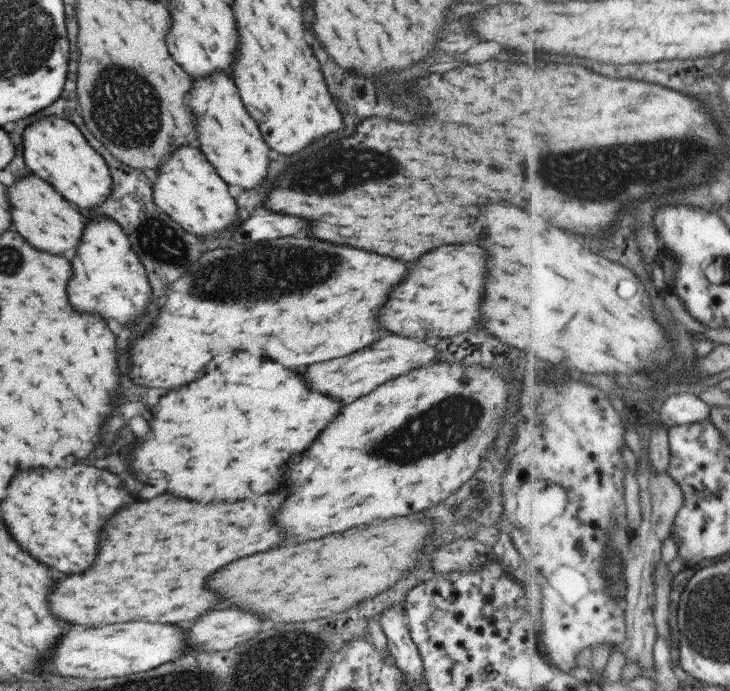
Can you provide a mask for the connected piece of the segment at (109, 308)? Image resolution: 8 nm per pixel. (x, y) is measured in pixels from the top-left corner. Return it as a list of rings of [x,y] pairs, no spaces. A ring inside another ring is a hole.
[[[104,219],[86,222],[80,245],[73,254],[74,276],[68,284],[68,296],[76,310],[100,316],[104,320],[116,320],[120,326],[136,324],[138,316],[148,312],[152,300],[152,286],[144,266],[134,252],[128,236],[122,228]]]

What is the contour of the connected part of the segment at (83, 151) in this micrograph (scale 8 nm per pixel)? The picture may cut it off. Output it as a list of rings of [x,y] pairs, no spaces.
[[[44,118],[34,122],[23,133],[23,158],[28,171],[48,182],[67,202],[78,210],[97,208],[114,197],[113,179],[100,154],[96,154],[82,132],[64,118]]]

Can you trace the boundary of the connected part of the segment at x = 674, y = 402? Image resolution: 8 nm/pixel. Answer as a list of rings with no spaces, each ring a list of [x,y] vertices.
[[[691,393],[672,395],[662,408],[662,422],[670,429],[674,426],[686,426],[696,422],[706,422],[712,416],[712,408],[700,396]]]

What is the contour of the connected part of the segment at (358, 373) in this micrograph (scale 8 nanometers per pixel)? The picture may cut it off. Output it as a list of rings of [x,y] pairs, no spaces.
[[[385,332],[384,338],[378,338],[372,346],[366,346],[364,350],[358,350],[344,358],[334,358],[334,360],[310,366],[304,374],[304,378],[318,392],[334,396],[334,398],[350,404],[350,402],[366,396],[370,390],[376,390],[384,382],[399,378],[400,374],[407,374],[408,370],[434,362],[436,356],[438,356],[436,348],[432,348],[428,341],[404,338],[404,336]]]

